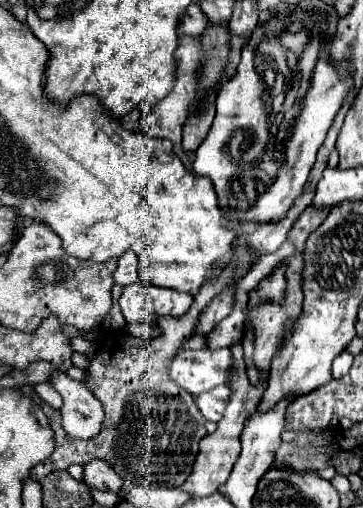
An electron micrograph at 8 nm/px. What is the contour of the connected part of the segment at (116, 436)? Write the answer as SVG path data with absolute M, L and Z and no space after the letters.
M234 262L212 282L204 284L194 298L190 310L180 318L158 320L162 328L162 336L152 338L150 344L138 348L136 338L126 332L108 332L102 340L100 350L94 354L86 354L90 366L86 368L84 384L88 390L104 404L104 422L100 434L90 440L72 440L60 428L60 410L48 406L46 402L38 402L44 414L50 420L54 430L54 452L38 462L30 476L40 480L46 472L66 470L70 464L88 464L94 458L100 458L114 466L122 480L134 482L136 486L164 486L178 488L186 482L192 472L192 464L196 460L198 442L206 436L206 420L200 416L200 410L194 404L194 396L176 388L172 380L168 380L168 360L180 350L182 342L192 336L192 328L196 328L196 316L202 308L220 294L224 284L232 284L232 276L236 276Z

